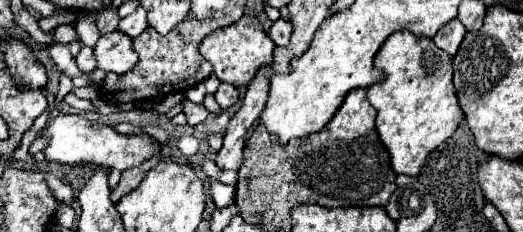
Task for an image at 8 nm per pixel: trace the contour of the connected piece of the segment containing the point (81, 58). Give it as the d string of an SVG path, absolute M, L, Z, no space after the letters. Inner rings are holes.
M83 47L79 51L79 55L75 57L75 61L77 61L77 67L79 67L81 73L91 73L97 67L95 55L93 55L93 49L91 47Z

